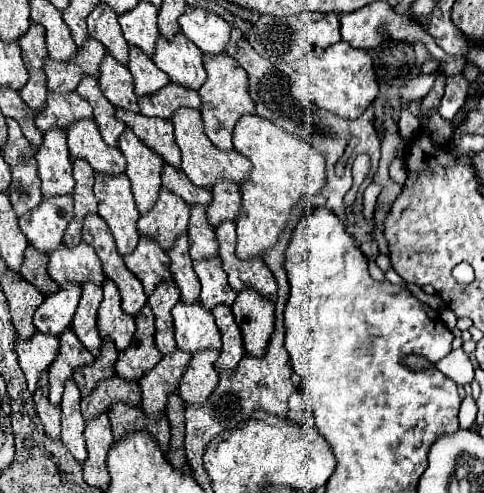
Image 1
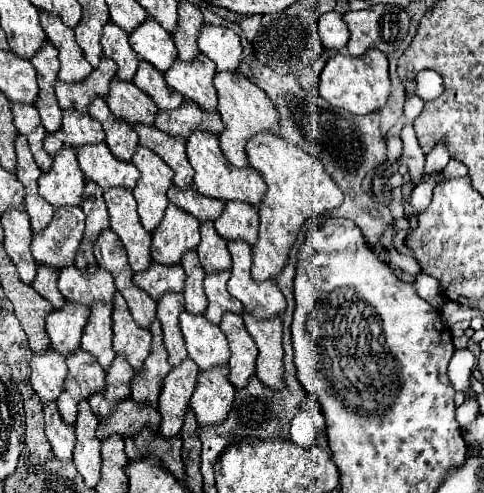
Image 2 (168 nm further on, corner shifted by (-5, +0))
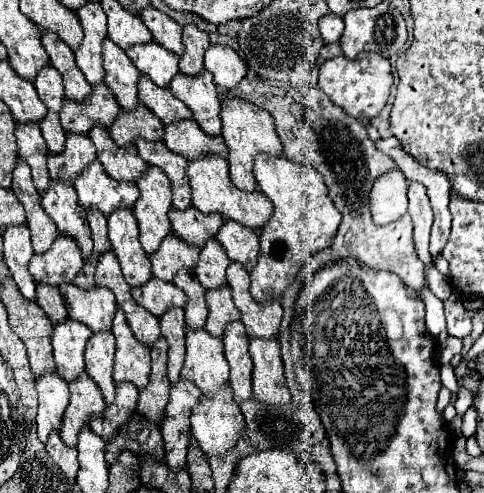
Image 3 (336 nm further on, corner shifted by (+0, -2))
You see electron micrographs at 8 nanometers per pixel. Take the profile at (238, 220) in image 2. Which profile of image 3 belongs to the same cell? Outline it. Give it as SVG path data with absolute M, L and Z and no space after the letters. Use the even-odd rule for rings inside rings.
M225 220L215 238L227 250L231 262L239 262L247 272L255 266L259 254L259 236L251 232L251 228L245 228L233 220Z

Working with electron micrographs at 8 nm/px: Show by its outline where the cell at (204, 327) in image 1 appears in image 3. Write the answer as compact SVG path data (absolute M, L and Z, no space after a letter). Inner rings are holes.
M187 328L187 356L181 378L191 380L207 396L217 394L229 380L229 364L223 356L223 340L205 330Z

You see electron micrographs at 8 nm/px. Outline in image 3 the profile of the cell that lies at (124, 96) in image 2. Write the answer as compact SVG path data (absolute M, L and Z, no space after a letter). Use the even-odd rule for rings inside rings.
M139 104L137 110L133 112L121 110L109 134L117 142L117 146L127 148L127 146L133 146L139 138L163 140L165 126L161 124L161 120L157 120L157 116L153 116L153 112L149 112L145 106Z

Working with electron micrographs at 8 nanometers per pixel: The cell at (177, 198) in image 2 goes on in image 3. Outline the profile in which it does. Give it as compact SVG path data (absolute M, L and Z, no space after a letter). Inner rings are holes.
M193 206L187 210L171 208L169 220L173 226L173 234L177 238L199 248L203 248L209 238L215 238L225 222L225 218L221 216L203 216L201 212L195 212Z

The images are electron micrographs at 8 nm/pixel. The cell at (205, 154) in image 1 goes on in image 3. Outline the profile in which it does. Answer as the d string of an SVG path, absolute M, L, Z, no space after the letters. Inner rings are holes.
M205 156L201 160L193 160L193 162L189 162L187 172L189 172L189 178L191 178L191 190L193 190L191 206L197 208L199 212L221 214L223 218L235 220L241 226L251 228L251 230L261 230L269 222L273 206L269 204L267 196L263 192L237 190L237 186L229 178L229 164L227 164L225 158Z

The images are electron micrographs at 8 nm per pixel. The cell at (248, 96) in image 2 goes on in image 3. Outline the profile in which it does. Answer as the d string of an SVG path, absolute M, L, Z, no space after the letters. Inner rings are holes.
M225 98L221 100L221 122L223 122L223 140L229 148L229 168L231 168L231 180L239 190L255 192L257 182L253 176L253 158L257 154L269 154L269 156L283 156L281 140L275 132L273 118L263 108L257 108L255 104L249 104L247 100L233 100Z

